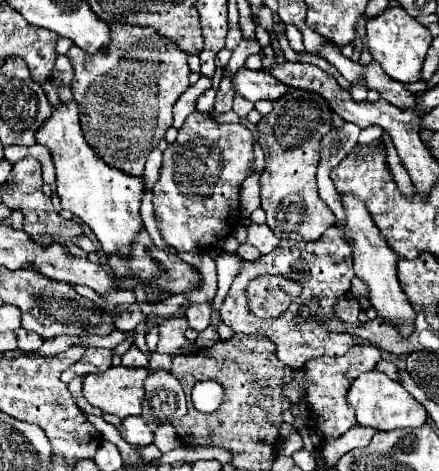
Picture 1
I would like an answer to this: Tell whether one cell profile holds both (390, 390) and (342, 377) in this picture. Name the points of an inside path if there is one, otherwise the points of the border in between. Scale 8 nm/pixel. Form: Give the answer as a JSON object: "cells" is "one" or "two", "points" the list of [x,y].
{"cells":"two","points":[[357,425],[355,409],[348,405],[347,394],[352,383],[361,374],[375,369]]}

